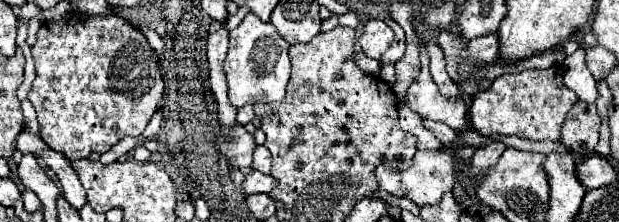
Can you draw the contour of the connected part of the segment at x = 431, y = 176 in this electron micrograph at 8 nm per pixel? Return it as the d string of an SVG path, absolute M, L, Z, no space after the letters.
M418 150L412 158L412 166L404 170L394 170L394 166L388 166L388 162L382 162L374 170L378 188L398 196L398 198L408 198L418 206L432 206L440 202L440 198L446 192L452 192L452 188L458 184L458 166L456 158L448 150Z

